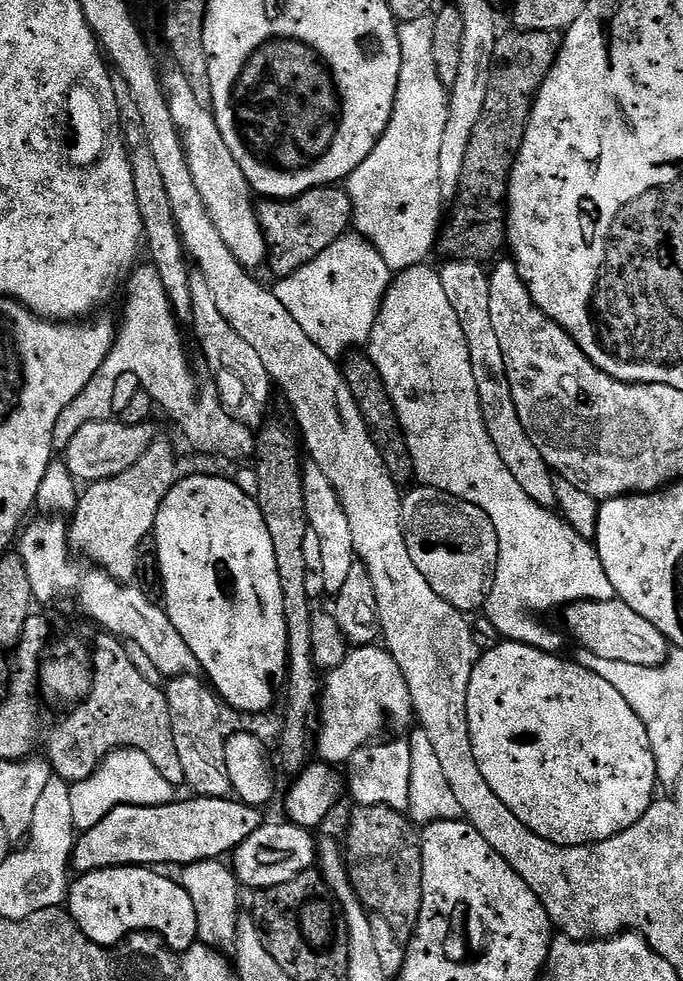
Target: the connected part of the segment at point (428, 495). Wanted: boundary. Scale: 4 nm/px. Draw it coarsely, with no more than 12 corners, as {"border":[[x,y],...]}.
{"border":[[403,497],[406,550],[438,598],[479,613],[498,530],[474,502]]}

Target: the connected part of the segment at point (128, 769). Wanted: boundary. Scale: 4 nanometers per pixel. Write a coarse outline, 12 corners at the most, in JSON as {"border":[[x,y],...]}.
{"border":[[117,748],[71,785],[74,829],[123,804],[177,799],[136,748]]}

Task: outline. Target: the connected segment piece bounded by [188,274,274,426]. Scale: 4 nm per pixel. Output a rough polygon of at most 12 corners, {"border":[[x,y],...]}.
{"border":[[189,275],[190,323],[238,422],[263,425],[274,385],[206,286]]}

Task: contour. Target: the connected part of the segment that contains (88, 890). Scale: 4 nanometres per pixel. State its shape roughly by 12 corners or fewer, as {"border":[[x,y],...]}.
{"border":[[148,866],[86,872],[66,907],[95,944],[197,943],[190,894]]}

